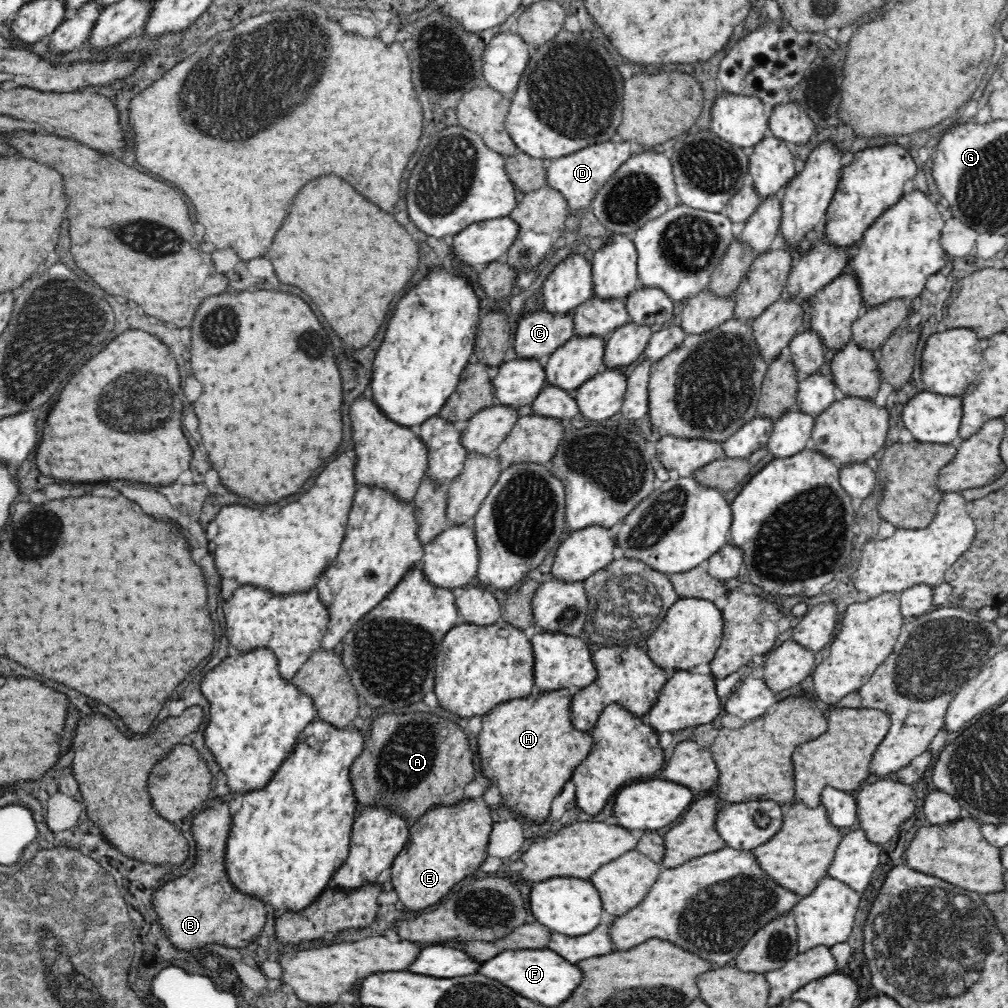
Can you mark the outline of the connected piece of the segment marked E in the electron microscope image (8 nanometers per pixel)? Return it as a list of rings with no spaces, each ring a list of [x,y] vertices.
[[[482,796],[475,801],[466,797],[465,800],[460,800],[456,804],[438,804],[415,822],[410,823],[408,843],[404,850],[396,855],[391,866],[391,882],[398,894],[399,907],[414,912],[424,910],[442,901],[460,880],[467,876],[472,878],[475,873],[479,873],[480,865],[488,855],[487,846],[492,827],[490,807],[486,805]]]

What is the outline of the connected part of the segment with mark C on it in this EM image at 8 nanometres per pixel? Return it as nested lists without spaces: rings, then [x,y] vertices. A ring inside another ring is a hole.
[[[538,305],[518,321],[512,344],[516,356],[544,362],[575,335],[573,319],[573,314],[554,315]]]

